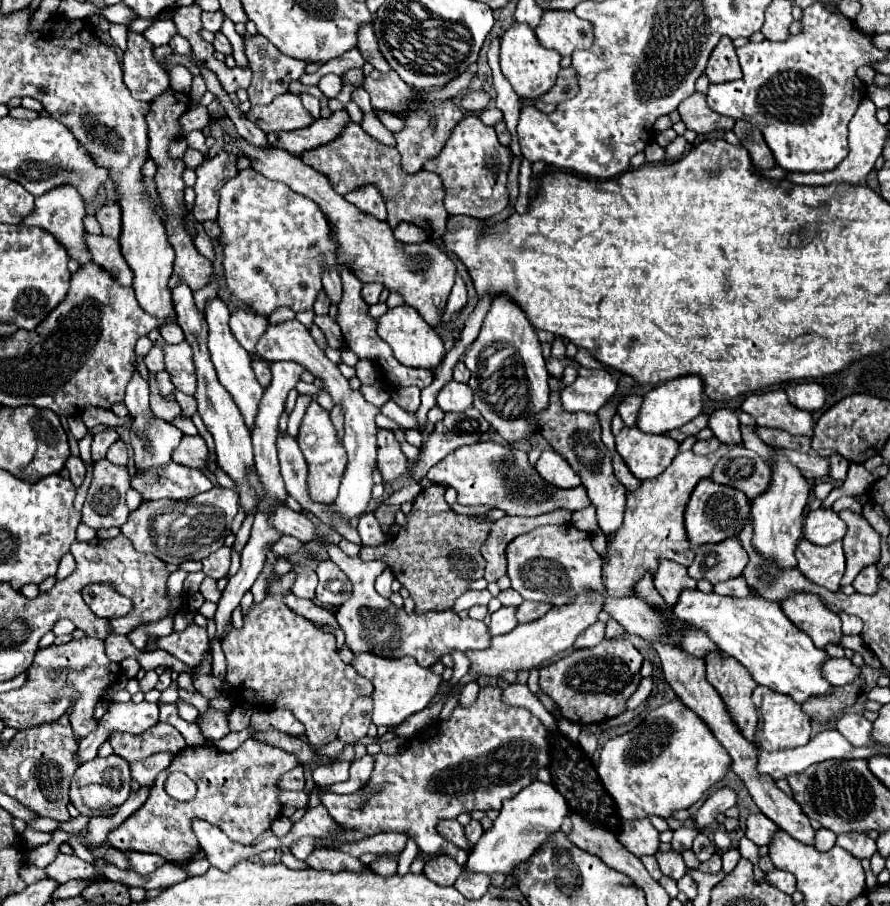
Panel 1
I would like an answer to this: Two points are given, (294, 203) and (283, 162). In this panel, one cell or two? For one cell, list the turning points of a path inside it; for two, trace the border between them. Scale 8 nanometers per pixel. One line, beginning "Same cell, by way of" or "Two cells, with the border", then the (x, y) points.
Two cells, with the border (258, 173), (267, 177), (267, 179), (285, 183), (293, 191), (312, 199), (319, 205), (321, 210)

